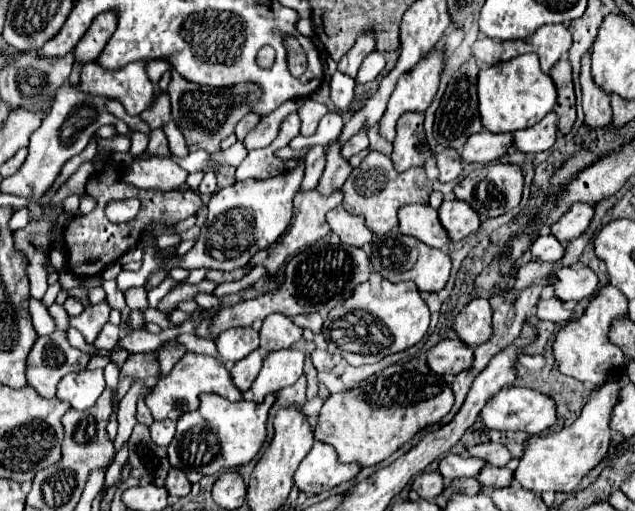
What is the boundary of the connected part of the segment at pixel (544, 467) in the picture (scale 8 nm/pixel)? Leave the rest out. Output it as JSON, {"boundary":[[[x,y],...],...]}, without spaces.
{"boundary":[[[611,377],[601,389],[597,389],[587,405],[583,407],[581,415],[571,427],[561,429],[559,433],[551,433],[547,437],[529,437],[525,443],[525,453],[519,459],[519,467],[515,471],[515,481],[529,491],[543,493],[543,491],[573,491],[581,479],[597,467],[603,457],[607,455],[609,443],[611,443],[611,409],[615,407],[615,401],[619,397],[619,381]]]}

